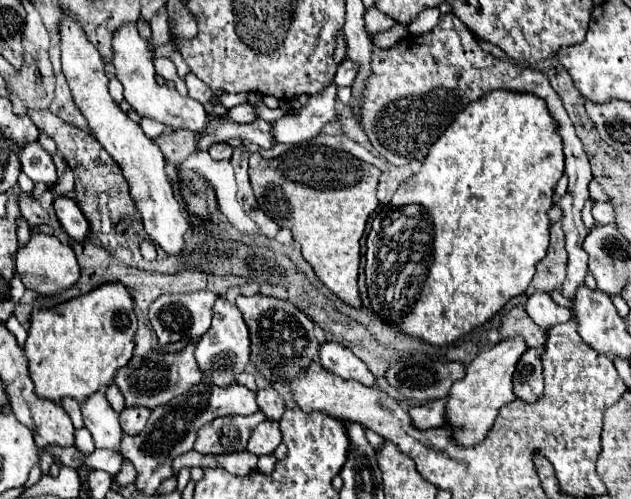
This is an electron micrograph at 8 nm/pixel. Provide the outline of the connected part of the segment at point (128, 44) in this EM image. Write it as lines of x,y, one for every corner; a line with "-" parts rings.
139,21
123,23
123,27
119,27
115,31
115,35
113,35
111,65
115,69
115,77
123,85
123,95
125,95
127,103
141,117
157,119
157,121
173,127
173,129
177,129
177,127
185,127
185,129
191,129
191,131
207,129
209,113
205,111
205,107
199,101
195,101
191,97
181,97
177,91
173,91
173,89
165,87
165,85
157,85
155,73
153,73
153,49
139,35
137,25
139,25

